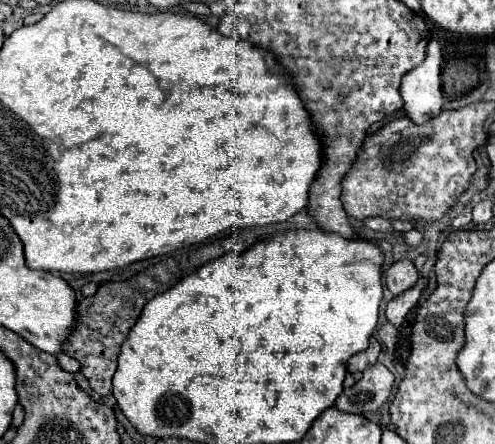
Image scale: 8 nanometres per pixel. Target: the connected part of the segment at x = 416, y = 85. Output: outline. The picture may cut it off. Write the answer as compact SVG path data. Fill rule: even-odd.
M437 39L429 41L425 61L403 77L401 97L405 101L403 109L411 121L423 123L441 111L441 47Z

